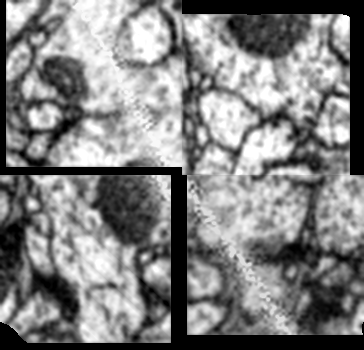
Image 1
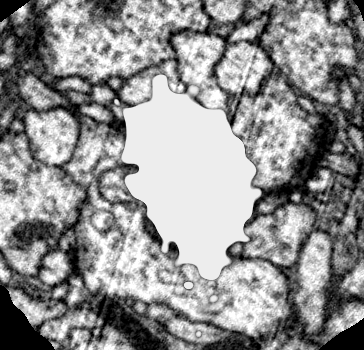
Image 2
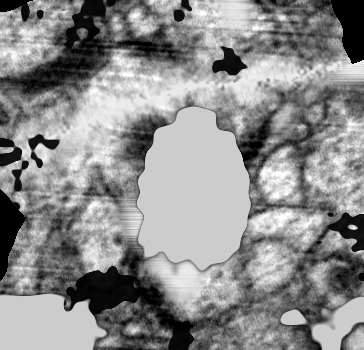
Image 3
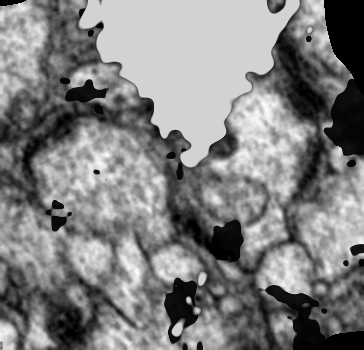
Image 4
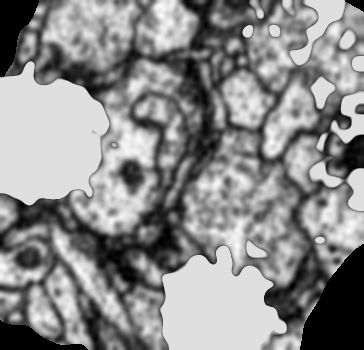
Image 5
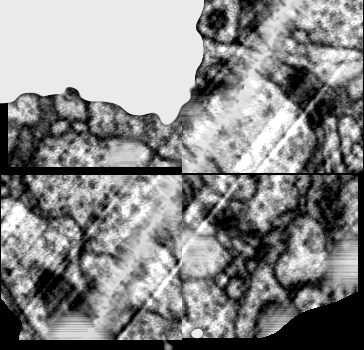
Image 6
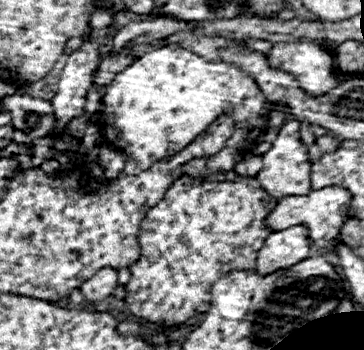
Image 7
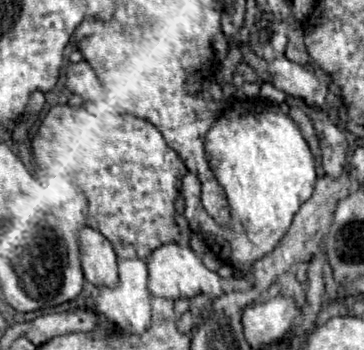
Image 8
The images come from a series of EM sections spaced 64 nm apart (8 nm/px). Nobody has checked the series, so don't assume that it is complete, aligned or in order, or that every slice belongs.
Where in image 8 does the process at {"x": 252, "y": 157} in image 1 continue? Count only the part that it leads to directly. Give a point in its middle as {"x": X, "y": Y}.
{"x": 129, "y": 307}

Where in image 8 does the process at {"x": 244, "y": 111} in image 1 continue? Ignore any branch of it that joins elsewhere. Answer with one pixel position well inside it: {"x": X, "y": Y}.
{"x": 176, "y": 272}

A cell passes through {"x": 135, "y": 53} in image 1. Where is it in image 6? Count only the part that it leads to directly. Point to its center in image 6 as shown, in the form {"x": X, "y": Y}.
{"x": 305, "y": 261}

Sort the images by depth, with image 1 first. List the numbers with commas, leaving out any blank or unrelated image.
1, 2, 3, 4, 5, 6, 7, 8

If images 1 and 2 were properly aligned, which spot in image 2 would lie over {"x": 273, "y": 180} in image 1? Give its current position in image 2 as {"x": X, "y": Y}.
{"x": 251, "y": 112}

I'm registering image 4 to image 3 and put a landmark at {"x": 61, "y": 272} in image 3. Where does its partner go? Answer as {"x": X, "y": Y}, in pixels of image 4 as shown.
{"x": 89, "y": 41}

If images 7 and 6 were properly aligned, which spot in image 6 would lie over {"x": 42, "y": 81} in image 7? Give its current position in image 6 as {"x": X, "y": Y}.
{"x": 254, "y": 31}

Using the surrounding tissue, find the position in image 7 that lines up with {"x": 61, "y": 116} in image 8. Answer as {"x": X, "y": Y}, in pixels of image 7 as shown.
{"x": 138, "y": 303}

